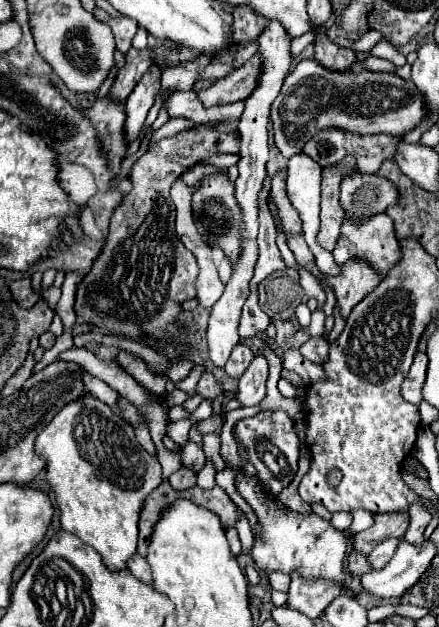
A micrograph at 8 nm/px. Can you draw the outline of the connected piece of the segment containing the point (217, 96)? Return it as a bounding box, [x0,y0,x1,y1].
[198,53,262,107]

